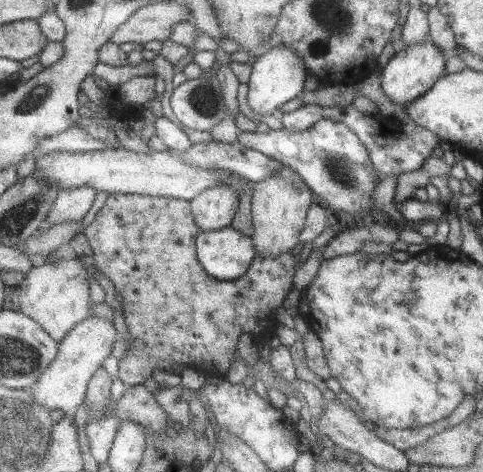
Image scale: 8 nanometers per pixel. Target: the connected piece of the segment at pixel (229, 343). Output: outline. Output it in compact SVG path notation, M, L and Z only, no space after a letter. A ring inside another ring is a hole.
M108 193L104 205L85 229L96 265L122 295L124 319L135 341L120 360L119 379L128 386L143 384L154 370L177 374L178 367L194 367L204 375L219 373L223 378L232 369L239 337L247 333L254 346L272 345L275 340L275 308L292 287L297 256L282 252L275 256L258 254L240 278L221 280L205 270L197 254L197 235L201 232L190 200L140 193Z

